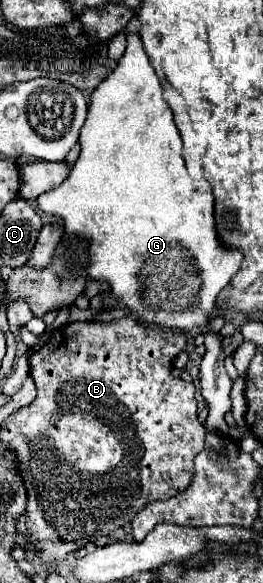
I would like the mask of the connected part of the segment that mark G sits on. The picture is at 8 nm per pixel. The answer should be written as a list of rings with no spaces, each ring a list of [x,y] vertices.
[[[137,33],[127,35],[127,49],[117,61],[115,71],[93,91],[79,141],[81,155],[69,177],[59,187],[39,195],[39,209],[63,219],[65,231],[89,239],[89,277],[107,281],[111,285],[111,295],[125,303],[141,321],[163,329],[203,327],[207,353],[199,377],[201,395],[209,409],[205,429],[207,433],[229,435],[225,413],[231,409],[231,379],[223,367],[225,353],[221,349],[221,337],[217,333],[207,333],[207,313],[215,309],[219,291],[231,281],[233,273],[237,273],[243,255],[241,251],[223,249],[219,241],[213,225],[213,197],[205,191],[205,181],[195,181],[187,173],[181,135],[175,127],[171,107],[163,97],[159,77]]]

